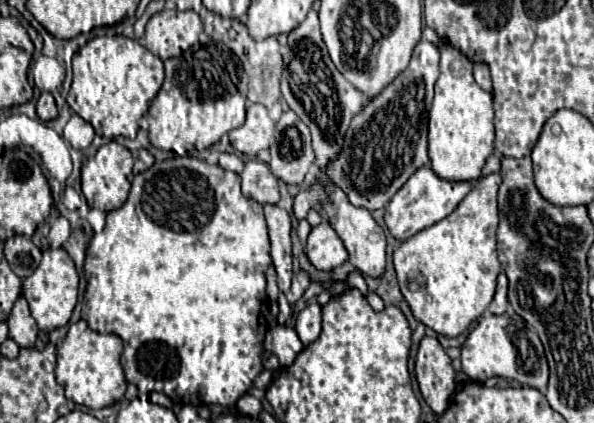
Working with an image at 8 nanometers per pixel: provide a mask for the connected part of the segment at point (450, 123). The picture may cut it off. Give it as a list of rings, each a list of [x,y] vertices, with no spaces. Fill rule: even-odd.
[[[442,45],[440,53],[440,77],[436,81],[436,95],[428,125],[428,157],[432,171],[438,177],[452,183],[474,183],[482,177],[486,159],[494,153],[492,95],[474,81],[472,61],[458,53],[458,49]]]

